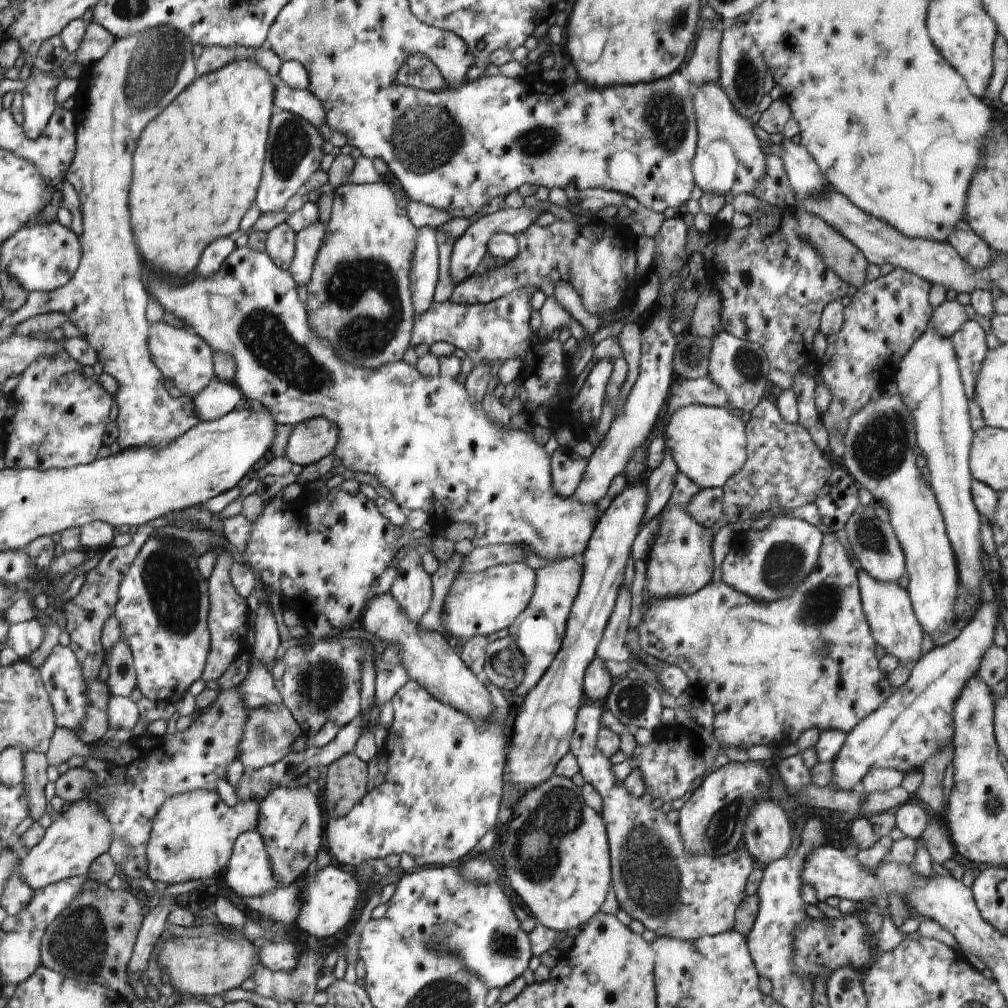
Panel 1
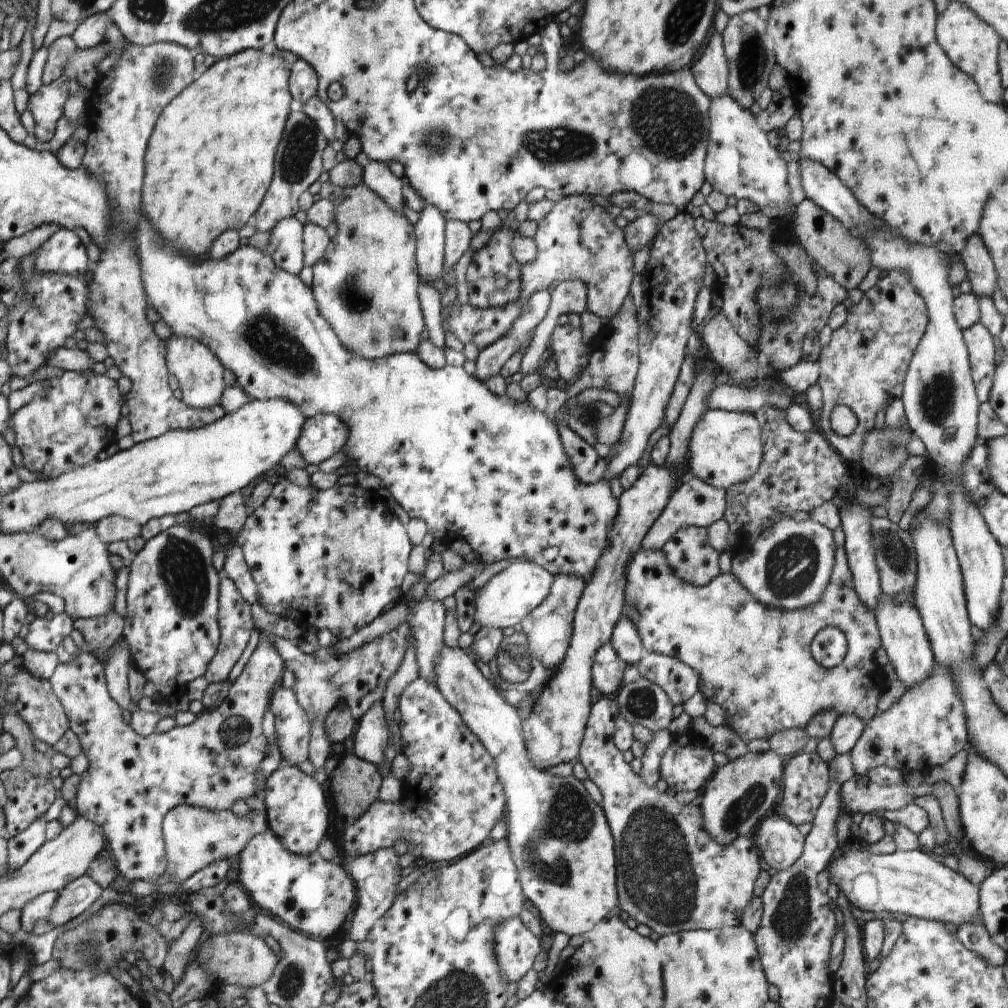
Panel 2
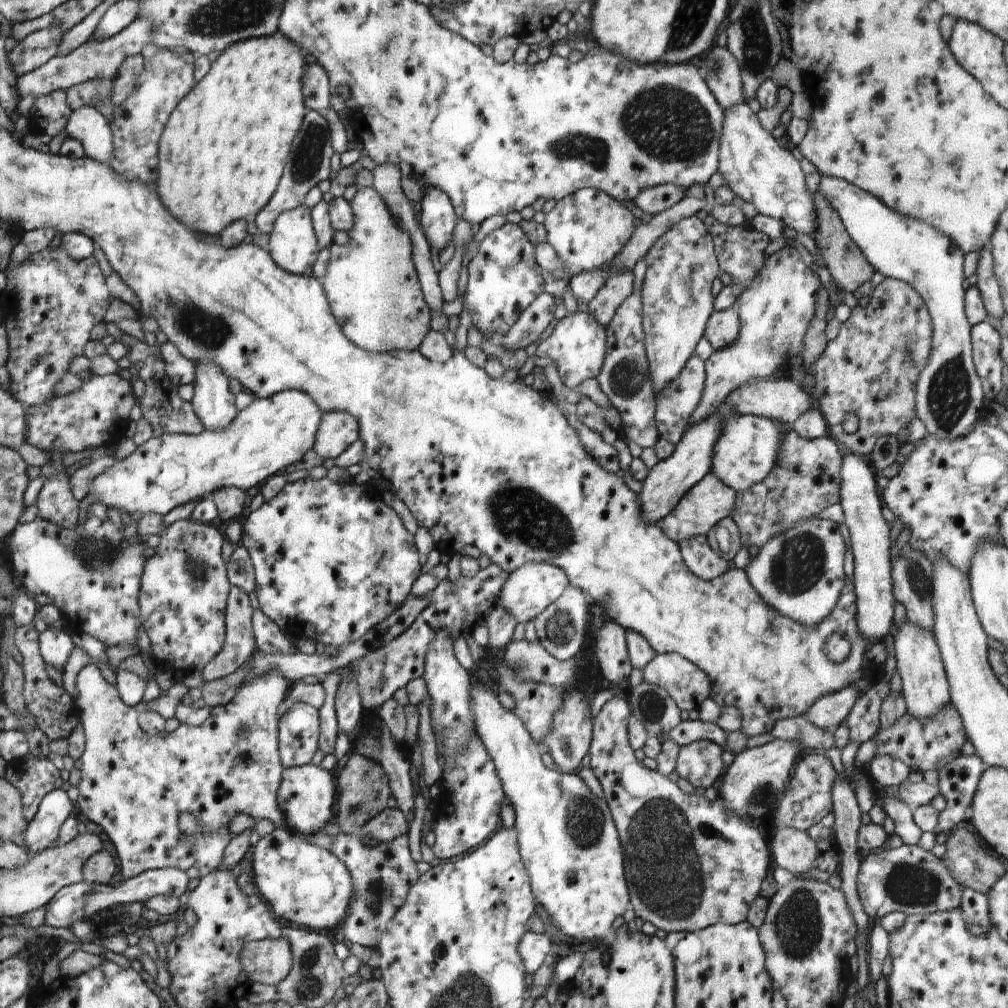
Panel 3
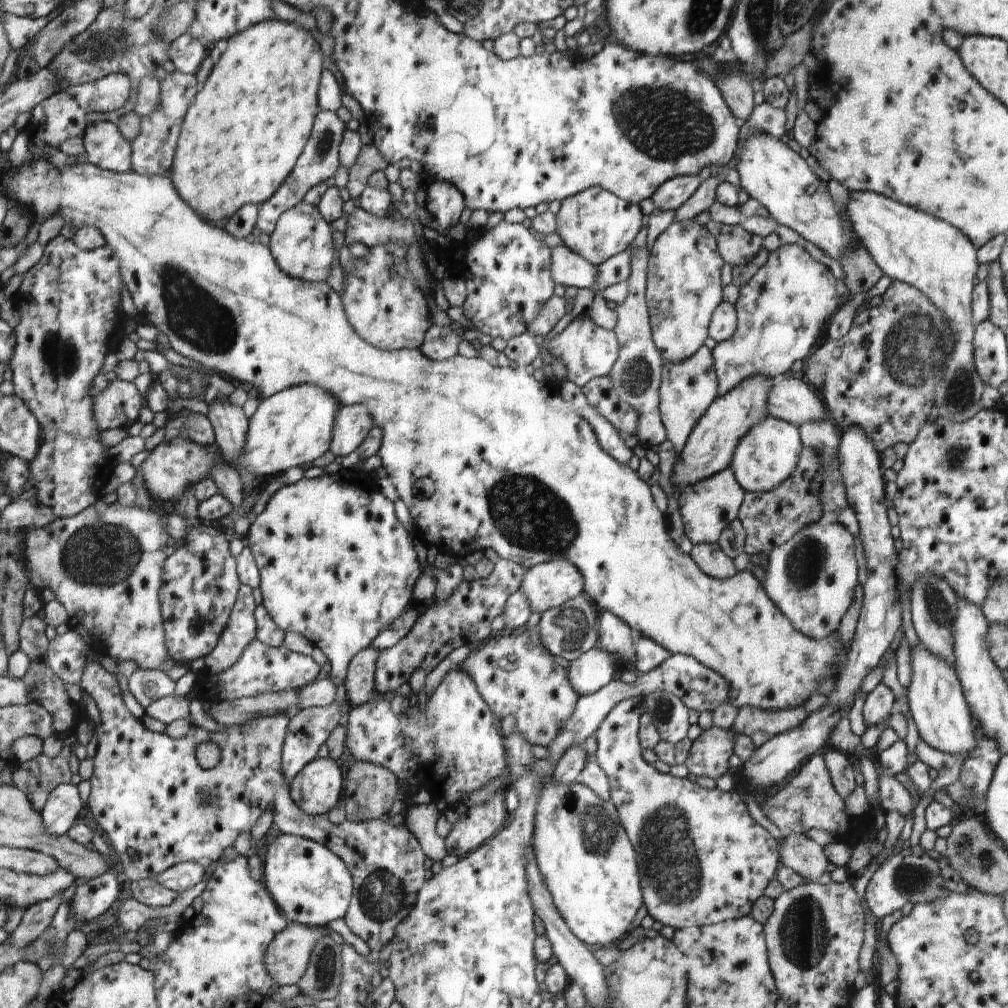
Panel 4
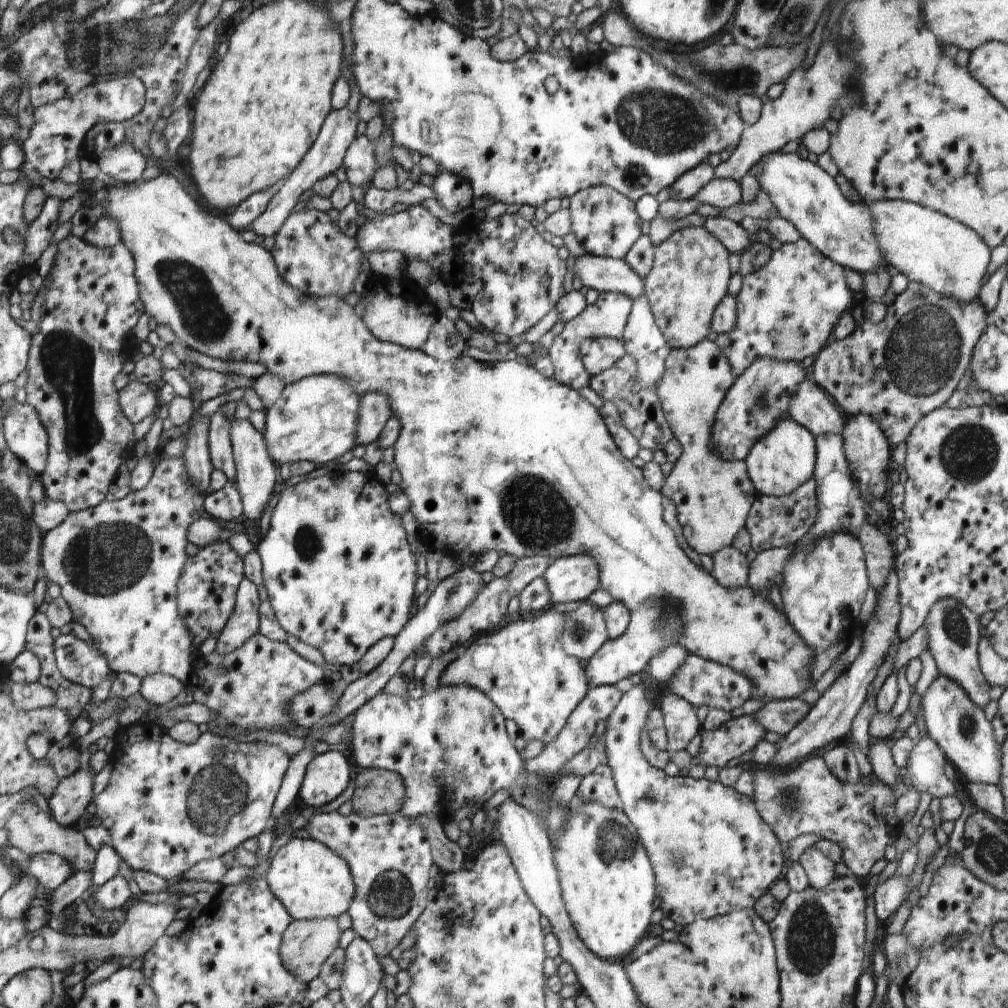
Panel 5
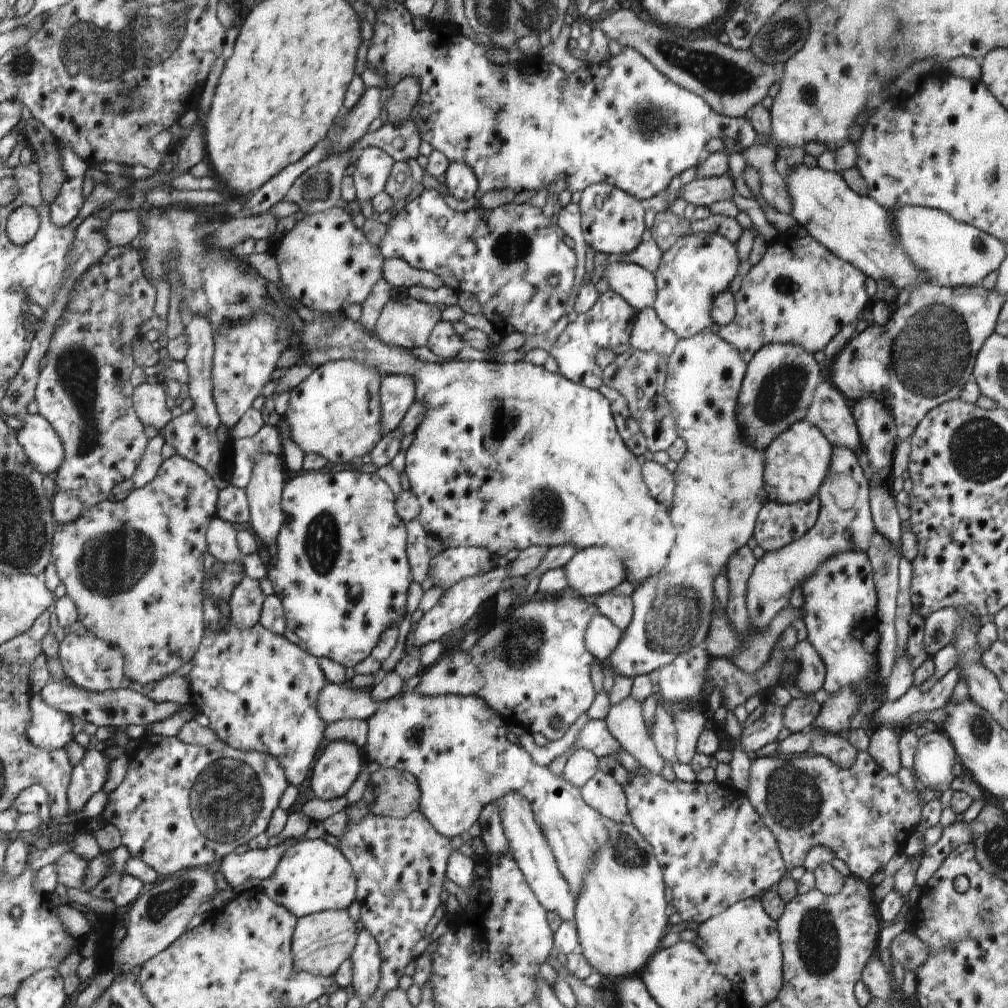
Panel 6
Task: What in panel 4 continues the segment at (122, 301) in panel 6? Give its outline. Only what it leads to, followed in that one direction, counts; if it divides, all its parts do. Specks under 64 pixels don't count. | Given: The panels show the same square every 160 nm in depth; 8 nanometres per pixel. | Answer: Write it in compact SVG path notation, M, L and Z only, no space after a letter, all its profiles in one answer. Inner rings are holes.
M58 235L45 246L40 263L23 274L19 287L26 302L15 328L15 350L8 368L12 369L13 394L23 399L42 424L42 444L38 456L31 462L31 471L36 480L36 500L52 510L56 519L76 517L98 501L100 468L112 468L112 462L104 456L104 446L98 442L100 428L95 423L94 403L88 389L110 350L110 328L112 324L118 325L120 273L119 259L108 245L83 251L72 239Z

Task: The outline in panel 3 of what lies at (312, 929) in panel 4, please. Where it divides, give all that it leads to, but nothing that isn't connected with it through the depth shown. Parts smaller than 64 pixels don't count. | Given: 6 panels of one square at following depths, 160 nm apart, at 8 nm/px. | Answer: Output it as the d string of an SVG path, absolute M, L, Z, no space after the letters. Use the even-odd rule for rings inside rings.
M283 936L244 943L241 965L254 983L276 987L286 978L292 963L292 951Z

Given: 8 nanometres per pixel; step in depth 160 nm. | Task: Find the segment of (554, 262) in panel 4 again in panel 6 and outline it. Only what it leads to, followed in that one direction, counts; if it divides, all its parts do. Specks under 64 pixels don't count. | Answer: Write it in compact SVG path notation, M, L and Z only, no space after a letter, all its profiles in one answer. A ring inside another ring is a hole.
M614 259L608 262L603 276L610 290L617 292L636 312L652 306L657 284L653 273L636 263Z

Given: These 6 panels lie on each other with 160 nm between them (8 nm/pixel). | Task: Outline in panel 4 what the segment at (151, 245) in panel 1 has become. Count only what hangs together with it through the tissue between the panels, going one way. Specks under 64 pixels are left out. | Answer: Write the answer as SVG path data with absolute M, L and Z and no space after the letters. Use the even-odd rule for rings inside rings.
M264 21L235 34L227 42L226 50L200 90L200 98L191 104L192 110L187 110L188 118L183 118L184 134L179 134L180 142L175 148L176 166L168 174L180 198L196 214L208 223L220 225L248 203L262 205L292 172L311 136L316 113L320 112L316 92L324 66L316 40L294 22Z

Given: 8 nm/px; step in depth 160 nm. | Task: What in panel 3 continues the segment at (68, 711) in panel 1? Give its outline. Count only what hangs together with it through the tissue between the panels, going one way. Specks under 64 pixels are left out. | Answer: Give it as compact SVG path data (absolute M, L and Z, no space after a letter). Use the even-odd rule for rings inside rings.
M87 664L79 670L75 679L75 704L79 707L79 719L81 720L81 728L85 736L85 749L82 753L82 768L81 781L79 782L78 790L79 796L76 804L80 806L80 812L94 822L98 826L102 826L104 832L108 834L112 844L114 844L118 858L120 859L120 872L124 878L129 879L138 877L140 873L144 873L150 869L180 869L181 871L188 870L191 866L195 866L195 857L191 853L191 839L188 839L183 831L179 829L179 814L190 811L197 816L199 823L205 828L205 831L214 832L216 829L221 829L232 816L236 814L248 814L255 820L268 818L275 828L288 829L285 824L285 816L283 811L278 807L277 794L282 780L283 770L285 769L282 763L282 756L279 754L279 719L278 719L278 706L282 700L287 697L290 691L290 682L278 670L270 669L264 674L255 676L253 679L246 681L234 695L234 698L225 705L220 705L211 708L210 715L202 724L198 726L190 725L187 723L180 723L178 728L173 731L162 731L154 736L148 736L139 725L137 721L138 711L135 707L129 707L127 703L120 698L118 688L110 682L107 682L96 664Z

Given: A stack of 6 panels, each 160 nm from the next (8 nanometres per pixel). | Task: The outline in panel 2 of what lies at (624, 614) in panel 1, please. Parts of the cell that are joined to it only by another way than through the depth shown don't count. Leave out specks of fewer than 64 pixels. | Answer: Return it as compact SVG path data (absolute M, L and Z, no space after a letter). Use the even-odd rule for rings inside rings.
M624 615L612 633L610 644L619 658L631 665L638 665L644 653L642 639L634 622Z

